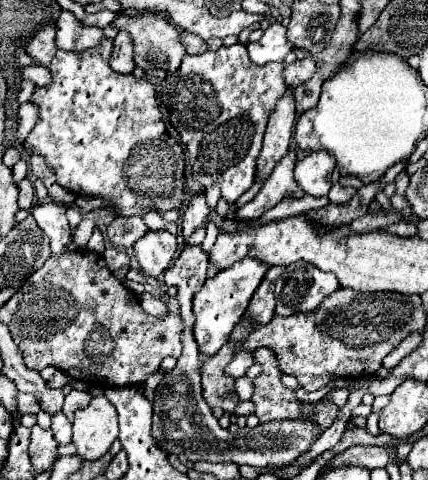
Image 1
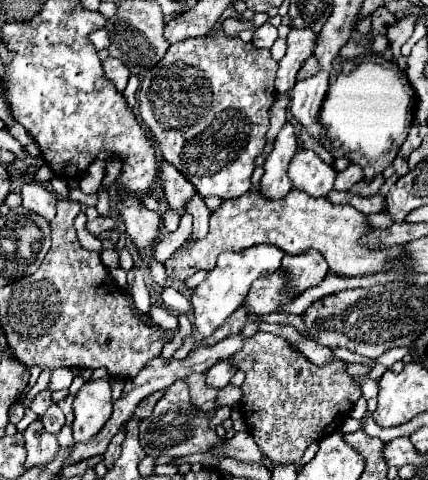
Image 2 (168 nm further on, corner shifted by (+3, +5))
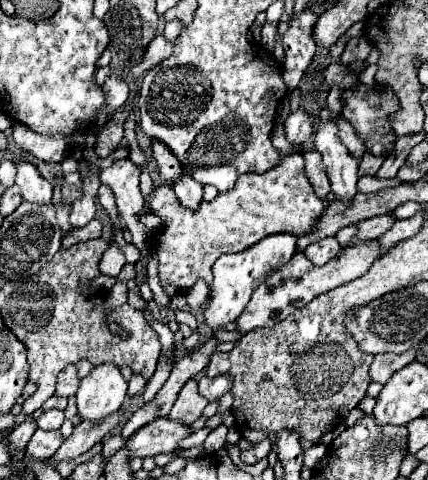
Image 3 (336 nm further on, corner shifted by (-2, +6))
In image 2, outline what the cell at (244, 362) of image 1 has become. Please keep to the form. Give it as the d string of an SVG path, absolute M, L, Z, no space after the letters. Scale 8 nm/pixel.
M221 361L219 365L213 365L213 367L207 371L207 383L209 383L211 387L221 389L221 387L225 387L225 385L231 381L231 377L233 377L235 371L237 371L237 367L233 367L229 361Z

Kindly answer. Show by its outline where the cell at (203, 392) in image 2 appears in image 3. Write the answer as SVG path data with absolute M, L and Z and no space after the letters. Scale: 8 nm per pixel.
M190 380L180 390L178 400L174 402L168 418L170 420L178 420L178 422L192 424L194 420L200 418L200 414L202 414L202 410L204 410L206 404L208 404L208 400L198 394L198 382L196 380Z

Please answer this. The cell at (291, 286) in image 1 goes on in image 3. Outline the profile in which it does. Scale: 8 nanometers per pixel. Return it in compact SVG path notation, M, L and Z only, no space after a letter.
M330 236L330 238L322 238L322 240L314 242L314 244L310 244L310 246L304 250L304 254L308 256L308 260L310 260L312 264L322 266L322 264L326 264L328 260L332 260L332 258L338 254L338 250L340 250L338 240Z

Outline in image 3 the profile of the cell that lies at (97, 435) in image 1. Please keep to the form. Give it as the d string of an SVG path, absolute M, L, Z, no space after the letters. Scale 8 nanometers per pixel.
M100 364L90 370L88 376L80 380L76 392L78 414L84 420L102 420L116 412L126 398L128 382L114 364Z

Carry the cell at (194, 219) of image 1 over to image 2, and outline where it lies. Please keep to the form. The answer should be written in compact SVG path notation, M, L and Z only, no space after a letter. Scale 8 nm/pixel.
M161 161L159 177L163 181L169 209L173 209L177 215L185 215L185 203L197 193L195 187L171 163L165 163L165 161Z

